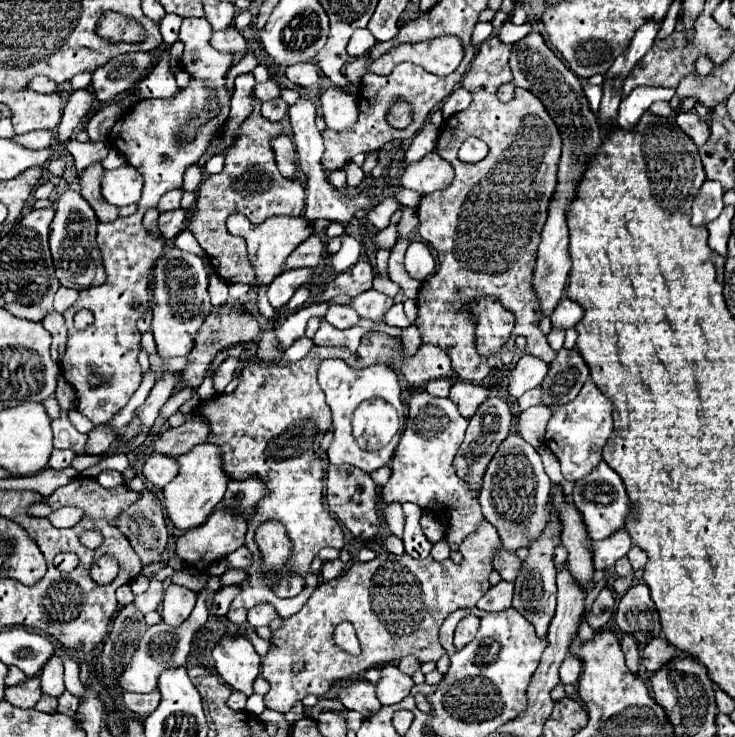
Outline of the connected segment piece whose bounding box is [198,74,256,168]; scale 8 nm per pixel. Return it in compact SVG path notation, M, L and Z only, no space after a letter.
M242 74L236 78L234 82L234 94L232 94L232 110L230 110L230 118L226 122L226 130L224 130L224 140L208 154L204 154L198 160L198 166L204 168L204 164L214 156L220 154L224 150L228 150L234 142L234 138L238 138L240 134L240 126L242 122L248 118L248 114L252 114L252 94L254 94L254 86L256 80L252 74Z

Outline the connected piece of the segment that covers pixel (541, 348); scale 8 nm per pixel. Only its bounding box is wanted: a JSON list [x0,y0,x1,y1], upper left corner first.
[416,36,562,384]

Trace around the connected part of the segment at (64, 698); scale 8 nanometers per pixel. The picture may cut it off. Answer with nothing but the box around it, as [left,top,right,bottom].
[58,692,78,716]

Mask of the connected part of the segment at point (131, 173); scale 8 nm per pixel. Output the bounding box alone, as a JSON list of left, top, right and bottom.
[100,166,142,208]

